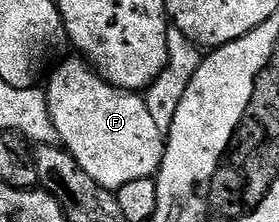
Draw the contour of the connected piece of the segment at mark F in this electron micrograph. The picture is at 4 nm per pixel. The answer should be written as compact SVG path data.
M80 58L65 60L55 68L48 73L49 88L46 87L44 93L57 131L57 139L65 151L72 154L75 162L79 162L79 166L83 166L83 170L87 170L87 174L91 174L91 178L99 182L99 186L110 190L127 186L127 182L136 182L138 178L156 177L161 170L166 137L159 126L155 126L155 118L151 118L151 110L147 108L144 95L108 84L101 79L99 73L93 71L86 60Z

